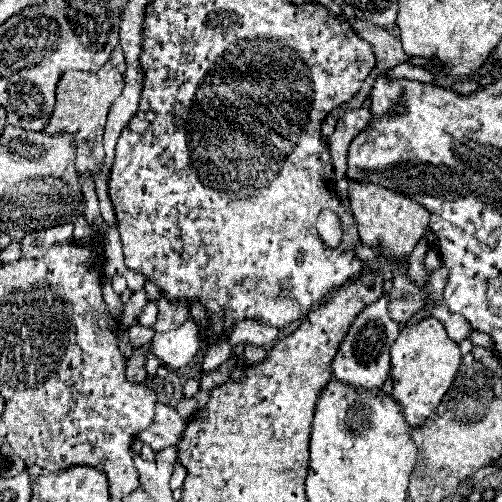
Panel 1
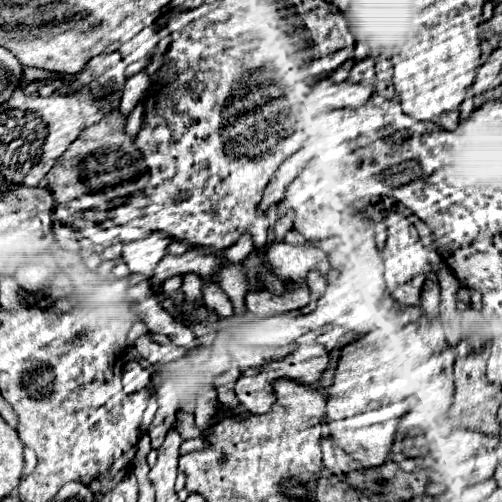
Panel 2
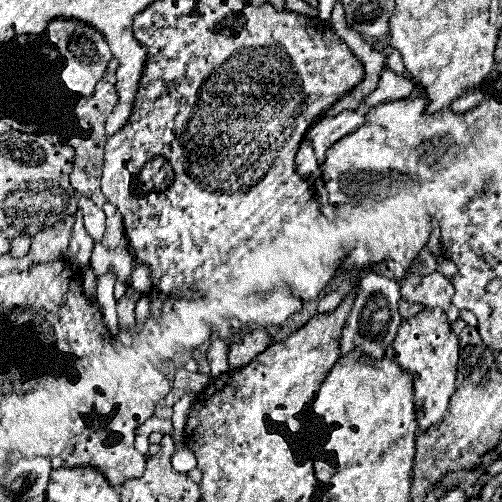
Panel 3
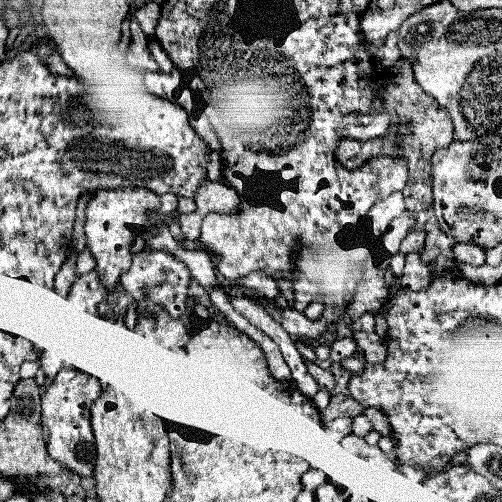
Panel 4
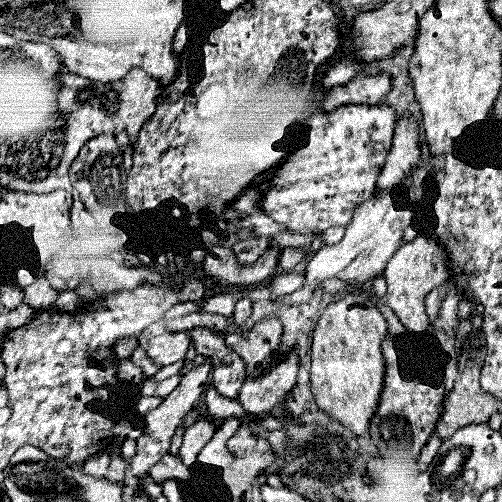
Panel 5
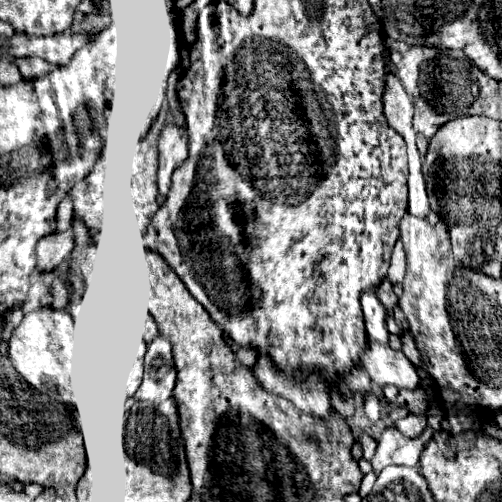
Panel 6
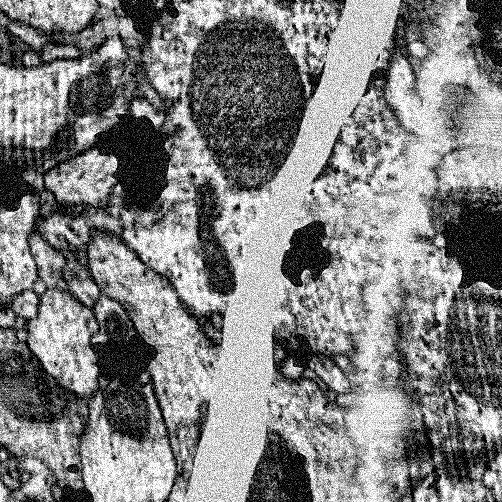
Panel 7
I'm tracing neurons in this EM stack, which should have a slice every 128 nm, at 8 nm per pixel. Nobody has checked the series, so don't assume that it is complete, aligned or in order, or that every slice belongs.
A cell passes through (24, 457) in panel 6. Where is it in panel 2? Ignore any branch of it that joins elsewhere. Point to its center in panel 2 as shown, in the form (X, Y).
(474, 403)

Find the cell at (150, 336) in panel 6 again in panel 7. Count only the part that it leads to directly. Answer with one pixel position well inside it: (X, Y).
(81, 286)

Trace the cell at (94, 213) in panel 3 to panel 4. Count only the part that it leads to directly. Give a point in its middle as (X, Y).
(368, 295)

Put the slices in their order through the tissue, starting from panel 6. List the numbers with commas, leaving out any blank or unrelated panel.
6, 7, 1, 3, 4, 2, 5

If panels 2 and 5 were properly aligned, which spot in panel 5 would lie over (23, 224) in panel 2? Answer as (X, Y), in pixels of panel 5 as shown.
(45, 216)

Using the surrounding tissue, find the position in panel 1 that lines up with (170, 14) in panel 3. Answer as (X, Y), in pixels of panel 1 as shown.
(171, 16)

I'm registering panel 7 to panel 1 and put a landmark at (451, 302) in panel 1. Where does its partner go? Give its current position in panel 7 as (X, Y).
(30, 280)

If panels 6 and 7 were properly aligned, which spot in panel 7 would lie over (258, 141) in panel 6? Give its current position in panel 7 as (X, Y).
(229, 122)

